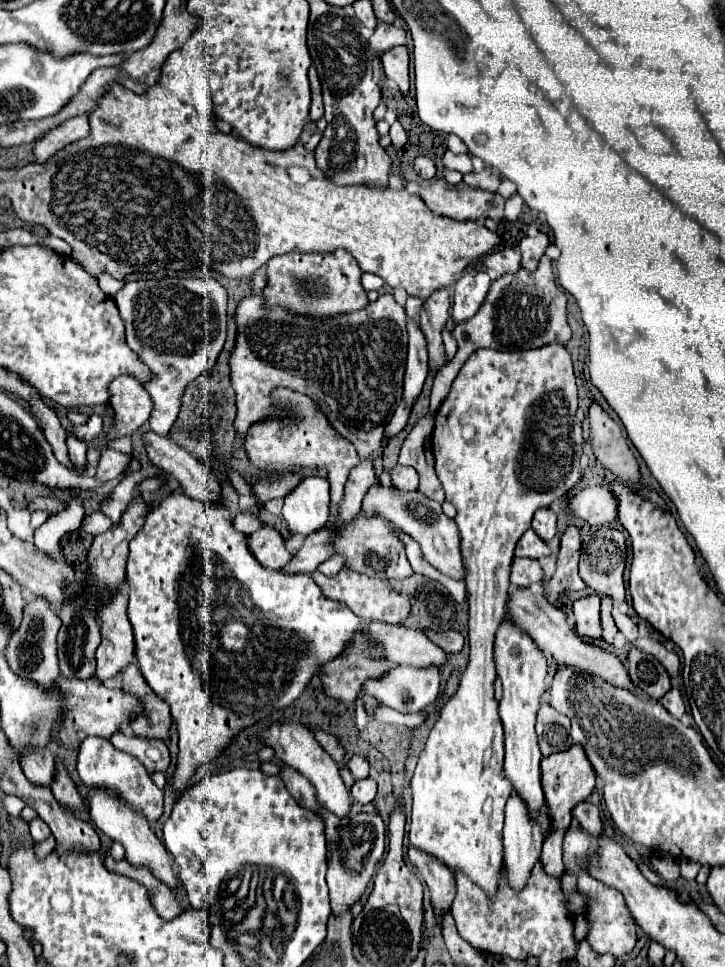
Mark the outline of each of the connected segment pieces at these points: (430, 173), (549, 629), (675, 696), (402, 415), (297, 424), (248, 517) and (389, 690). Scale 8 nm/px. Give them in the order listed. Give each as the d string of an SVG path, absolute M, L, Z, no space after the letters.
M416 157L414 161L414 171L422 177L422 179L432 179L436 175L436 167L434 161L428 157Z
M530 585L528 589L512 589L510 591L510 599L508 599L508 611L512 613L512 619L516 619L518 627L522 627L524 631L530 633L530 637L536 641L536 645L544 651L550 653L558 663L562 665L570 665L570 667L578 667L584 669L592 675L600 675L602 679L610 681L612 685L624 687L634 691L634 685L628 677L626 667L620 663L620 659L592 643L586 643L584 639L580 639L566 623L564 613L560 611L560 607L552 605L546 601L544 593L542 593L542 585Z
M670 689L662 699L660 699L660 703L666 707L666 711L672 715L672 717L676 717L676 719L680 719L682 715L684 715L684 701L682 701L682 695L680 695L680 691L678 689Z
M402 403L402 405L396 409L396 413L392 415L390 423L386 425L386 433L390 433L390 435L398 435L398 433L406 427L408 417L410 417L410 411L412 411L412 407L406 407L406 403Z
M276 389L274 391L276 401L282 407L290 407L300 415L300 421L292 419L272 419L264 423L256 423L246 433L244 451L248 455L248 461L258 467L264 473L284 473L284 471L298 471L298 469L328 469L328 481L330 481L330 493L332 503L342 503L344 497L344 483L348 479L348 473L352 467L356 467L356 449L348 439L342 439L328 419L324 419L322 411L308 399L306 395L294 393L290 389Z
M240 511L238 517L236 517L234 527L236 527L236 531L240 531L240 533L244 533L244 535L250 535L250 533L254 533L258 527L262 527L262 523L260 523L258 515L242 513L242 511Z
M398 665L380 681L370 679L364 683L364 691L400 713L416 713L436 701L440 673L436 667L414 669Z

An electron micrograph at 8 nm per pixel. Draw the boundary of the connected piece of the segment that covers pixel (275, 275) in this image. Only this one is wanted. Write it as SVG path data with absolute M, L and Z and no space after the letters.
M342 249L332 253L286 253L268 261L266 273L268 285L262 295L268 307L280 305L300 315L336 317L342 313L360 311L368 305L366 291L360 285L360 267L356 259Z

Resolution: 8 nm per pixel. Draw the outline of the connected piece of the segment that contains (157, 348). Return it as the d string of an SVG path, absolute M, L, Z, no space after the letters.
M194 277L130 281L114 295L120 315L126 321L128 347L154 373L154 379L146 383L146 391L154 401L150 431L168 435L176 421L184 387L214 367L226 339L226 299L226 289L216 279Z

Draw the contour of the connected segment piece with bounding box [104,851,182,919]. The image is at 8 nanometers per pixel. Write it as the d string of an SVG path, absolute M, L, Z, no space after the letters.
M110 851L104 857L104 865L106 865L106 869L110 869L114 873L120 873L120 875L126 875L134 881L140 881L148 889L148 895L150 895L150 899L162 919L174 919L176 915L182 913L182 907L176 899L176 891L170 889L166 883L160 883L146 867L140 867L140 869L132 867L126 859L114 861Z

